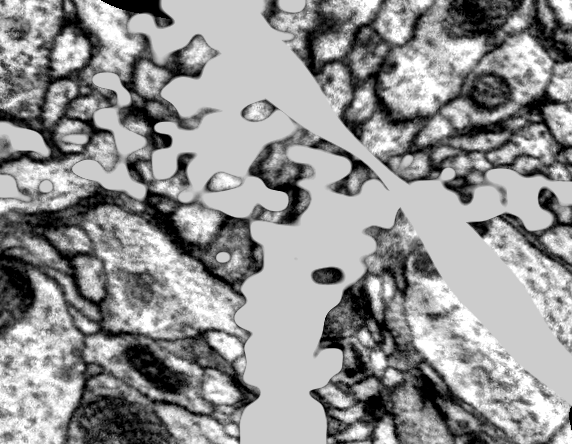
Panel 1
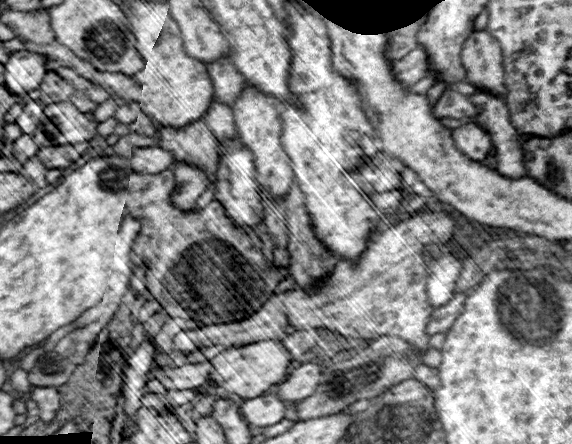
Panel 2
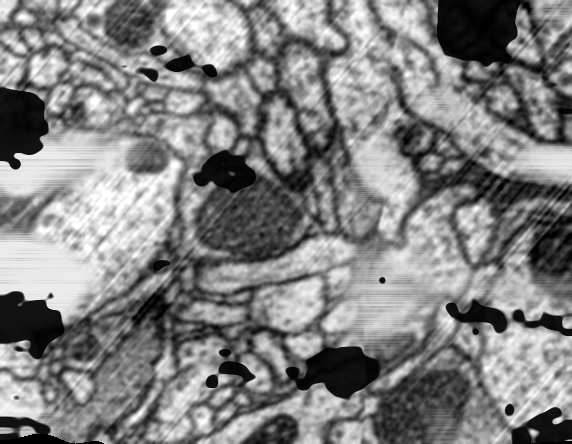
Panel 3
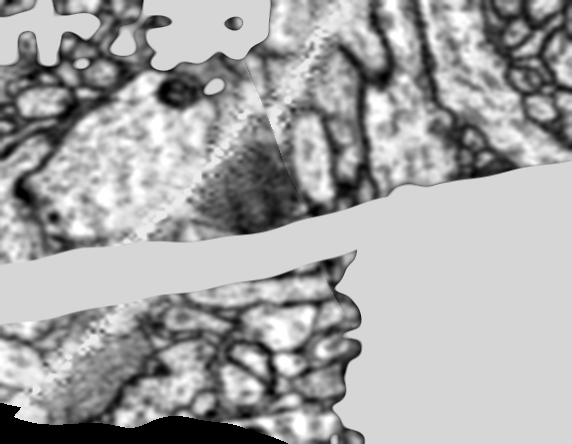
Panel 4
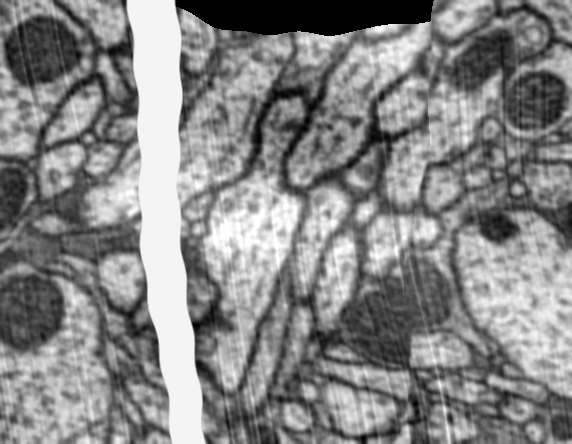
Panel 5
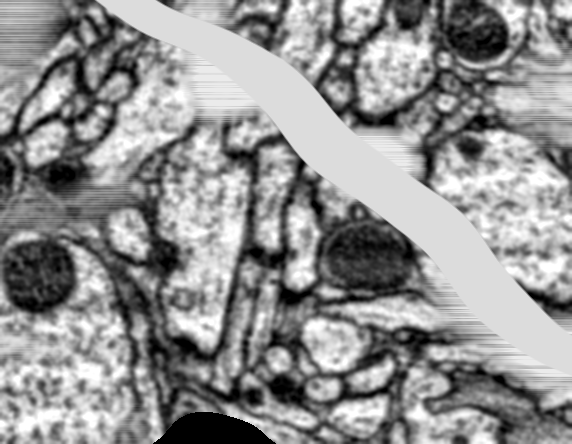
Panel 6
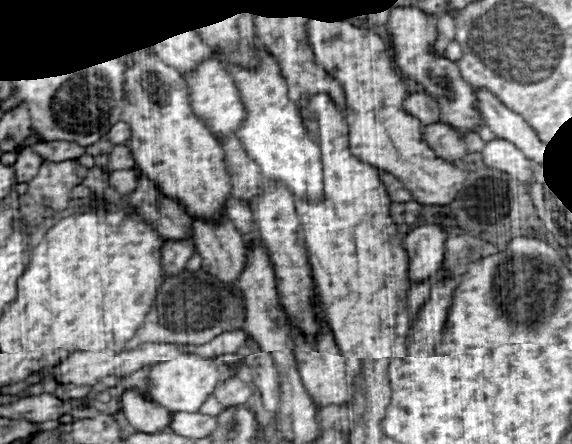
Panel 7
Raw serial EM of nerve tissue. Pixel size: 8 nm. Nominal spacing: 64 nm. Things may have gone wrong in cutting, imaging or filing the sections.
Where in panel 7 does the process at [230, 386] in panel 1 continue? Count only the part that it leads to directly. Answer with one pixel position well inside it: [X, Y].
[233, 393]

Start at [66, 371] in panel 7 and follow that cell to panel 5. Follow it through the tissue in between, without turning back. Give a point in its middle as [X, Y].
[443, 350]

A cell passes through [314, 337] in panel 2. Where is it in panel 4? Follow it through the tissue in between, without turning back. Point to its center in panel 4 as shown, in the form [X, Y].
[331, 313]

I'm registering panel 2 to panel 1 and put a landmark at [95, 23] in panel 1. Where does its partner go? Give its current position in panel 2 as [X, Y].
[459, 20]

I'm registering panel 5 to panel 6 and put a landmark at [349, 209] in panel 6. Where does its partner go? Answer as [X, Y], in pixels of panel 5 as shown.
[386, 275]

